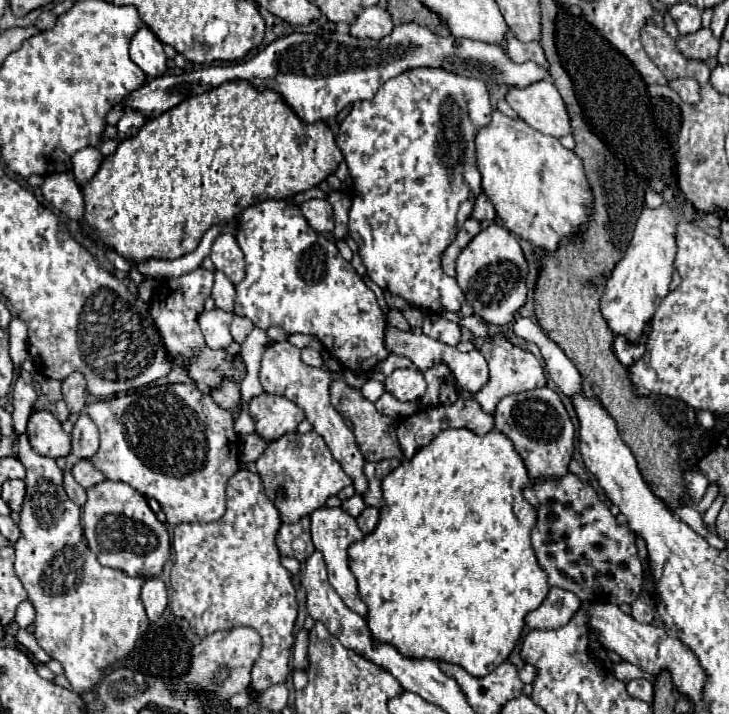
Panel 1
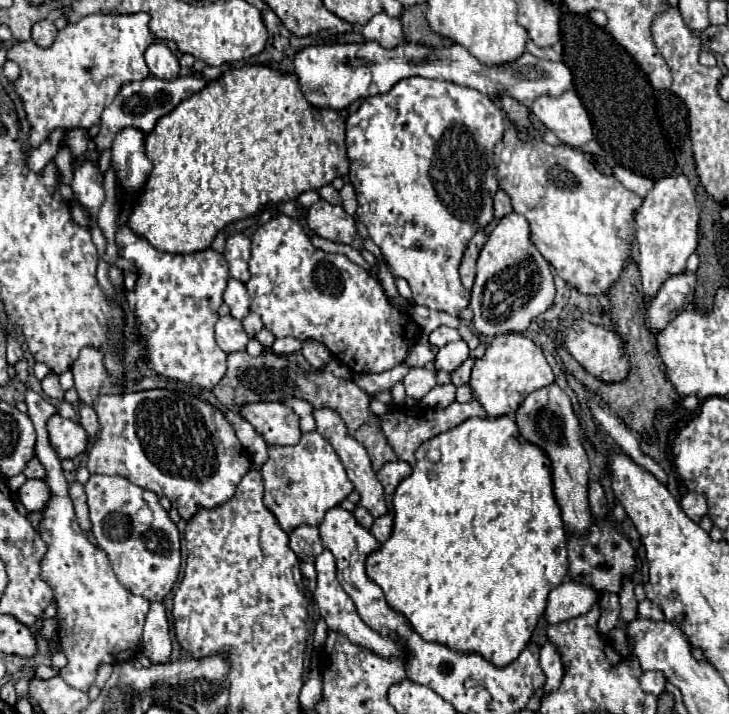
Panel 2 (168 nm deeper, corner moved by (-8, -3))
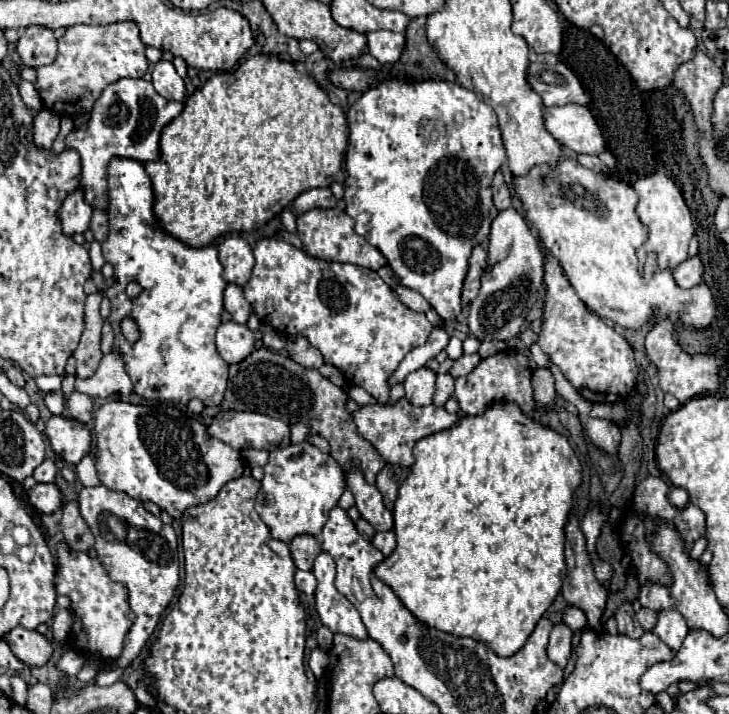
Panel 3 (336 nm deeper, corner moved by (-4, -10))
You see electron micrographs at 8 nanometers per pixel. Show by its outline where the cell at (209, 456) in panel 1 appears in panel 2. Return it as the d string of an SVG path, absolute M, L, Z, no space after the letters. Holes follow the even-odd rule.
M171 390L101 394L95 410L99 416L99 434L89 450L87 470L91 474L123 476L139 488L151 490L157 496L167 496L183 520L189 520L197 508L213 508L233 498L239 480L249 472L251 462L233 426L215 406L191 394Z

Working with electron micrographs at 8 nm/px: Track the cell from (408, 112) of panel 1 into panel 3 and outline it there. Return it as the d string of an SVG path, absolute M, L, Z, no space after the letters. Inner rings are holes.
M389 79L389 81L379 83L377 89L369 89L361 95L361 99L349 109L347 123L349 123L349 149L345 157L347 179L343 185L345 185L345 203L347 203L345 211L349 217L353 217L355 231L363 235L373 247L377 247L385 255L389 267L395 271L403 287L419 291L429 301L431 309L435 309L443 321L455 319L461 313L461 287L463 287L463 279L467 273L467 261L469 261L471 249L487 239L491 221L497 217L495 205L491 201L491 181L493 181L495 171L507 161L507 155L505 155L505 147L501 141L501 131L499 131L495 111L487 107L487 103L483 103L473 91L465 89L459 83L433 81L433 79L405 83L405 81Z

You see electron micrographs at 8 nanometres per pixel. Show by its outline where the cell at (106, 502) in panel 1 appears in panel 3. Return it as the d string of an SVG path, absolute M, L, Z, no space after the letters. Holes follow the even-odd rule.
M105 485L83 487L79 493L79 509L95 535L95 551L109 577L129 589L129 603L137 615L131 631L125 639L123 655L117 659L117 671L103 671L95 677L95 685L107 687L123 677L123 671L139 657L141 649L155 631L161 613L171 603L179 587L179 559L177 537L171 525L165 525L159 517L145 511L143 503L127 493L107 489Z

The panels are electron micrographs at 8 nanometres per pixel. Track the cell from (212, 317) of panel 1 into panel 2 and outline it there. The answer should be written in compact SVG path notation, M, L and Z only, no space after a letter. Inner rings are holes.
M233 316L219 318L219 322L215 326L215 338L217 338L217 344L221 346L221 350L225 350L227 354L245 350L247 342L249 342L249 336L243 330L241 320L237 320Z

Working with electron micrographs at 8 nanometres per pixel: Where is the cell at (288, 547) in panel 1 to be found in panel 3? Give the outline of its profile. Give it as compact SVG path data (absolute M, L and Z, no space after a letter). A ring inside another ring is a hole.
M297 535L289 543L289 551L291 551L291 557L293 557L295 565L301 571L311 571L315 557L321 553L321 547L317 545L313 535Z

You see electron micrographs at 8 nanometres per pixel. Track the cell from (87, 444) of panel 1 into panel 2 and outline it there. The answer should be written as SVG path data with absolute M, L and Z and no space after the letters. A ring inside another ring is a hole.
M79 402L79 422L87 430L89 438L95 440L97 438L97 432L99 432L99 422L97 422L97 414L95 414L93 406Z

